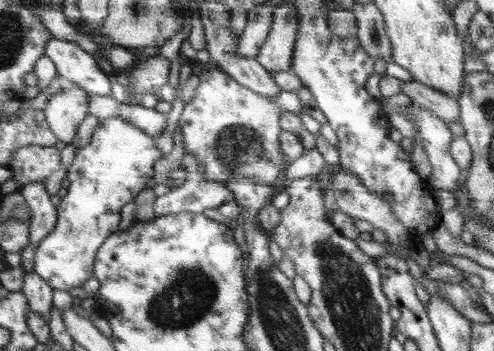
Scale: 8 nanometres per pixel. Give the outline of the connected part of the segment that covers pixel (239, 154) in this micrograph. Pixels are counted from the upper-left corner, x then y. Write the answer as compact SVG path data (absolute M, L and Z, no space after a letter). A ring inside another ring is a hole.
M202 66L200 83L192 99L184 104L178 125L184 136L184 156L192 152L200 172L228 186L232 178L256 178L272 184L284 169L279 134L280 115L288 111L299 115L300 100L294 91L281 89L274 100L239 84L230 74L213 66Z

